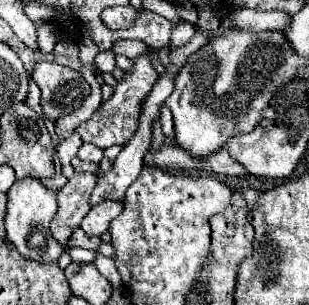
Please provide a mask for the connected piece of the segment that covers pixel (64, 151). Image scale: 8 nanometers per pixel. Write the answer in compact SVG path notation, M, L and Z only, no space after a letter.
M74 133L66 140L59 141L58 157L62 166L62 174L68 179L70 179L75 172L71 165L71 160L76 156L81 145L82 140L77 133Z

